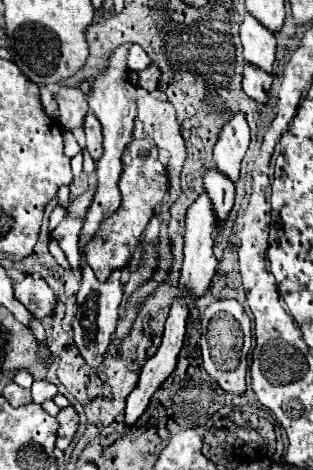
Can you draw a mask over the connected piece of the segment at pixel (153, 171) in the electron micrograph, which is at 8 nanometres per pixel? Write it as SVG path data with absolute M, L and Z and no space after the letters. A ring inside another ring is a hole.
M132 137L132 143L122 153L124 171L122 171L122 177L118 183L120 193L122 193L122 205L118 207L118 211L112 217L108 217L102 223L100 235L96 235L96 239L92 239L94 243L88 243L88 247L84 249L88 265L92 267L92 271L96 273L98 279L106 279L112 269L122 269L128 265L128 261L132 259L134 251L140 245L140 235L142 235L146 223L150 221L154 207L168 193L166 167L158 159L158 149L154 143L142 143L142 141L144 139Z

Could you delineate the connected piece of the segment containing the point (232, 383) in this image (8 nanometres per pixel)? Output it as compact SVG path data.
M220 299L214 301L206 311L204 311L204 321L206 329L202 333L202 359L204 359L204 369L212 379L218 381L218 385L230 393L244 393L246 389L246 353L250 351L252 343L252 327L250 327L250 317L246 315L244 307L236 299Z

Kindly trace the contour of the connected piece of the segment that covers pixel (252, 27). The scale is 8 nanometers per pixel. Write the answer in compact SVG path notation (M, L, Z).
M246 11L244 21L240 25L240 39L242 39L246 61L270 73L274 63L274 53L276 53L274 33Z

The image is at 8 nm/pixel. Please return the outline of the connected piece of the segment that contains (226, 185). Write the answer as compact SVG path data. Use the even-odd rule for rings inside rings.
M210 167L204 173L204 189L212 199L218 221L224 221L234 205L234 183L228 179L228 175L216 167Z

